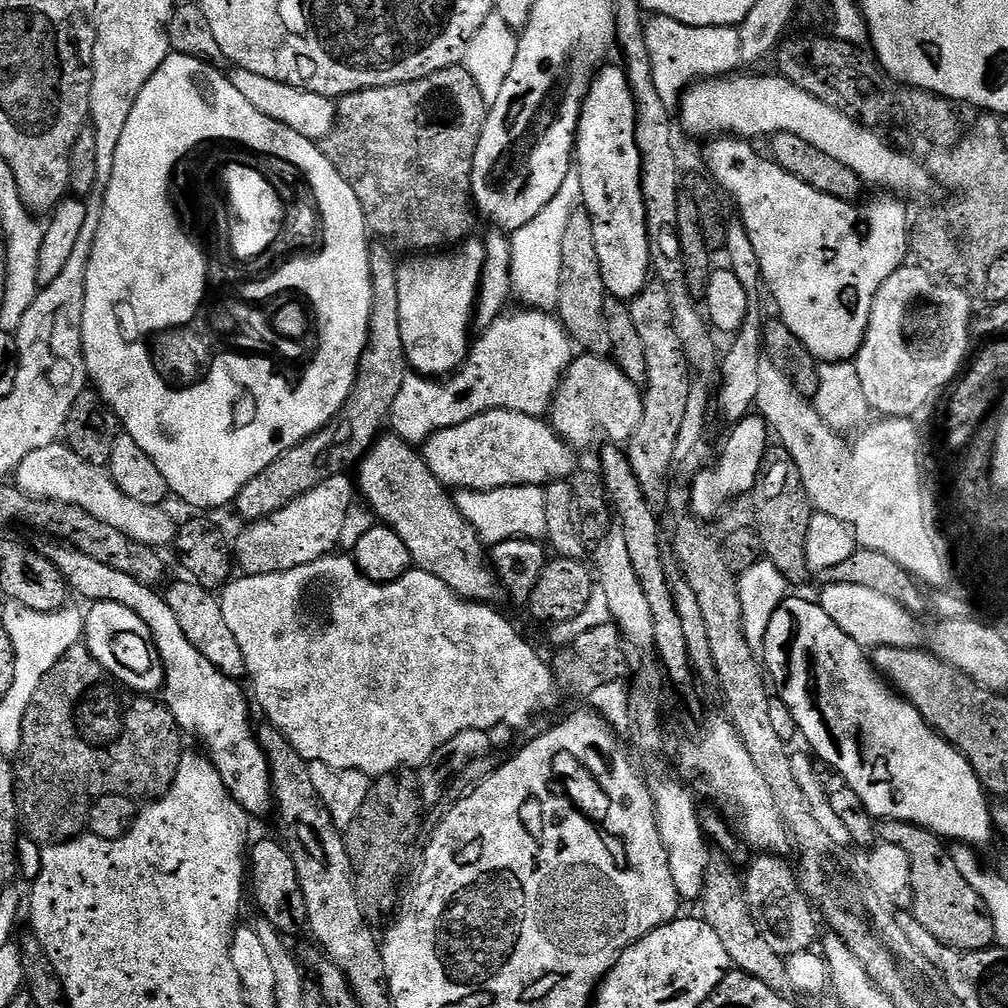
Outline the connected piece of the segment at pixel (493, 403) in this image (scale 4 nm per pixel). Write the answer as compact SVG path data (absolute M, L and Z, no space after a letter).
M509 311L499 316L488 328L483 329L479 333L480 341L477 344L475 341L471 345L468 359L447 379L429 378L419 374L405 376L402 387L398 390L398 398L394 398L390 417L391 431L408 444L423 446L438 430L458 426L478 414L493 412L496 408L527 416L543 417L552 405L556 387L564 377L564 371L574 359L574 345L563 324L552 312L520 311L524 312Z

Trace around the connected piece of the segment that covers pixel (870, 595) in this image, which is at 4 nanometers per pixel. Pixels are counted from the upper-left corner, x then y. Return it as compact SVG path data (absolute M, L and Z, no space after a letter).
M824 584L821 587L818 603L830 618L834 618L834 626L842 630L854 642L858 642L865 650L916 650L923 638L917 617L903 608L894 598L886 598L886 594L878 594L878 590L866 590L866 586L857 584Z

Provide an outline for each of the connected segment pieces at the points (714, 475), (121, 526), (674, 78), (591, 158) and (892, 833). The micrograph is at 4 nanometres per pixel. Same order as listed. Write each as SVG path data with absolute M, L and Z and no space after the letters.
M749 414L735 421L731 428L732 433L729 434L712 472L704 468L690 483L690 512L701 522L714 519L735 496L740 496L743 492L751 493L760 470L764 467L764 455L770 450L770 429L763 416Z
M57 442L42 450L34 450L34 454L26 454L26 458L22 458L14 473L14 484L36 500L57 500L70 506L80 506L82 510L86 510L86 514L94 514L98 522L106 522L106 526L114 526L114 530L122 530L126 538L134 538L134 542L142 542L151 548L164 550L167 544L169 547L176 539L177 521L172 521L171 514L163 512L165 509L161 505L145 506L143 502L138 502L134 498L126 498L126 494L118 490L118 486L105 469L90 466L90 462L82 462L82 458L78 458L78 454L74 454L74 450L70 450L67 443Z
M653 15L644 25L646 34L646 46L650 50L650 66L654 72L654 87L658 90L662 102L672 110L680 103L681 96L692 87L693 84L709 78L724 78L737 71L741 67L744 51L740 41L740 29L733 26L690 26L678 22L674 18Z
M601 67L600 71L596 73L596 77L592 79L592 84L588 87L588 93L580 111L580 121L576 127L574 170L580 176L580 195L582 197L583 207L586 209L590 222L594 226L594 246L598 246L598 262L602 266L602 282L604 283L605 293L609 297L630 302L649 284L652 259L650 258L650 242L648 241L648 231L646 230L645 206L642 202L642 158L640 157L638 142L636 141L636 103L632 98L632 91L628 86L628 79L624 77L623 67L608 67Z
M909 820L883 821L879 825L878 836L883 843L906 850L910 862L908 882L912 892L910 911L922 926L926 926L926 930L930 930L930 934L934 934L934 938L938 938L938 942L963 952L993 947L995 932L991 914L973 887L958 874L948 853L949 845L941 837L922 826L911 824Z

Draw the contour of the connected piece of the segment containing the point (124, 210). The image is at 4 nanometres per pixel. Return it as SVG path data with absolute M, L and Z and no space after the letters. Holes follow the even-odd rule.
M169 54L166 62L154 70L150 82L142 86L142 94L138 94L134 110L130 110L126 130L122 130L118 154L114 154L114 170L110 174L108 187L104 189L104 217L98 226L94 250L86 266L86 302L82 310L82 346L88 375L95 391L114 410L123 431L134 438L134 442L138 442L138 446L142 446L150 458L154 458L158 470L162 470L162 478L166 478L169 493L185 500L192 508L231 505L246 482L250 482L250 478L262 474L270 462L274 462L296 444L301 444L308 436L313 436L336 417L356 384L360 359L368 345L372 309L372 279L368 257L370 233L354 190L350 190L346 178L334 170L330 158L326 158L323 147L317 141L307 140L302 134L290 130L290 126L274 122L274 118L266 118L266 114L254 110L254 106L246 102L245 96L234 90L231 79L225 73L223 76L220 71L219 67L206 64L198 58ZM230 168L246 168L258 174L276 192L314 190L314 196L320 196L320 204L324 204L324 220L328 220L328 248L324 248L324 256L316 256L314 218L312 224L308 224L308 238L306 228L304 238L300 238L296 232L292 232L294 220L284 211L280 218L278 240L270 240L254 256L238 254L234 246L234 224L238 222L234 204L222 200L222 188L228 186L226 172ZM204 316L212 319L212 336L192 336L195 324L200 328L207 326L208 320Z

